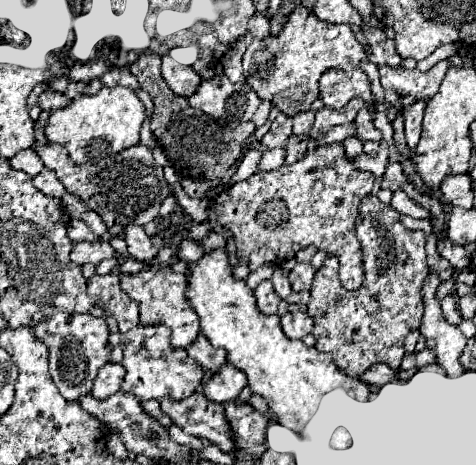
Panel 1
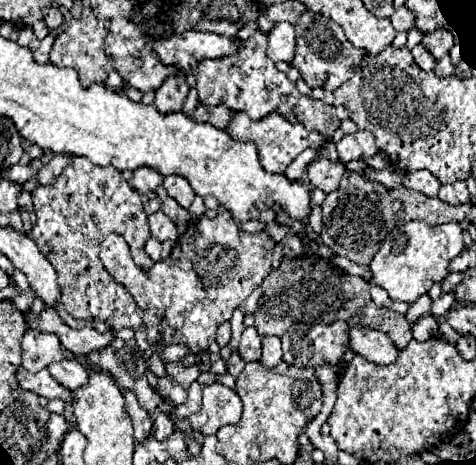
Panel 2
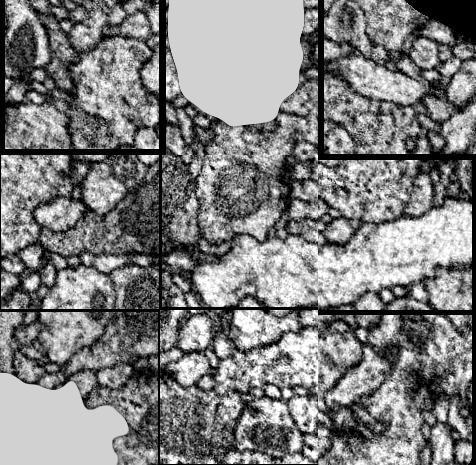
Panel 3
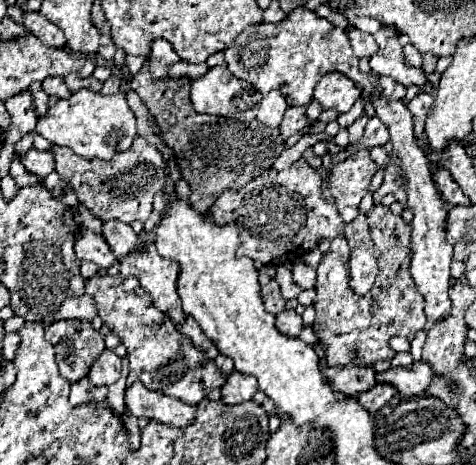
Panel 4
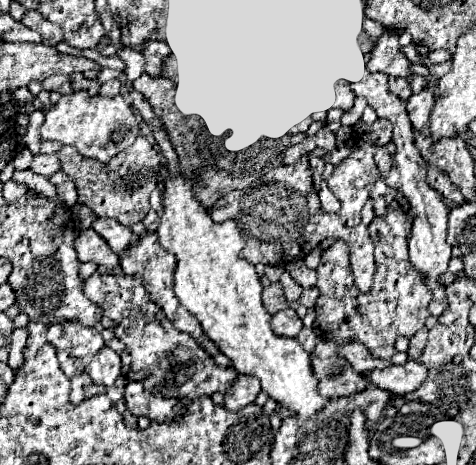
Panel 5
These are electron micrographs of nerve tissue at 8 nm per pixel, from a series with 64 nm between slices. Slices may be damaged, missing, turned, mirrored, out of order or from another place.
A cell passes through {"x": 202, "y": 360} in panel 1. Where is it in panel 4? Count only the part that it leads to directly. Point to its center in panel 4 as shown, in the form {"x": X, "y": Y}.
{"x": 191, "y": 329}

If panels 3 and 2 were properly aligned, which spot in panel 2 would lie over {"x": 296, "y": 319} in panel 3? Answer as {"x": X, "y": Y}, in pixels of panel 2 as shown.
{"x": 240, "y": 128}

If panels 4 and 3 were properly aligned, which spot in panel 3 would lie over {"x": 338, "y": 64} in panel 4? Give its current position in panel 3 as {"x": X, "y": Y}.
{"x": 138, "y": 61}

